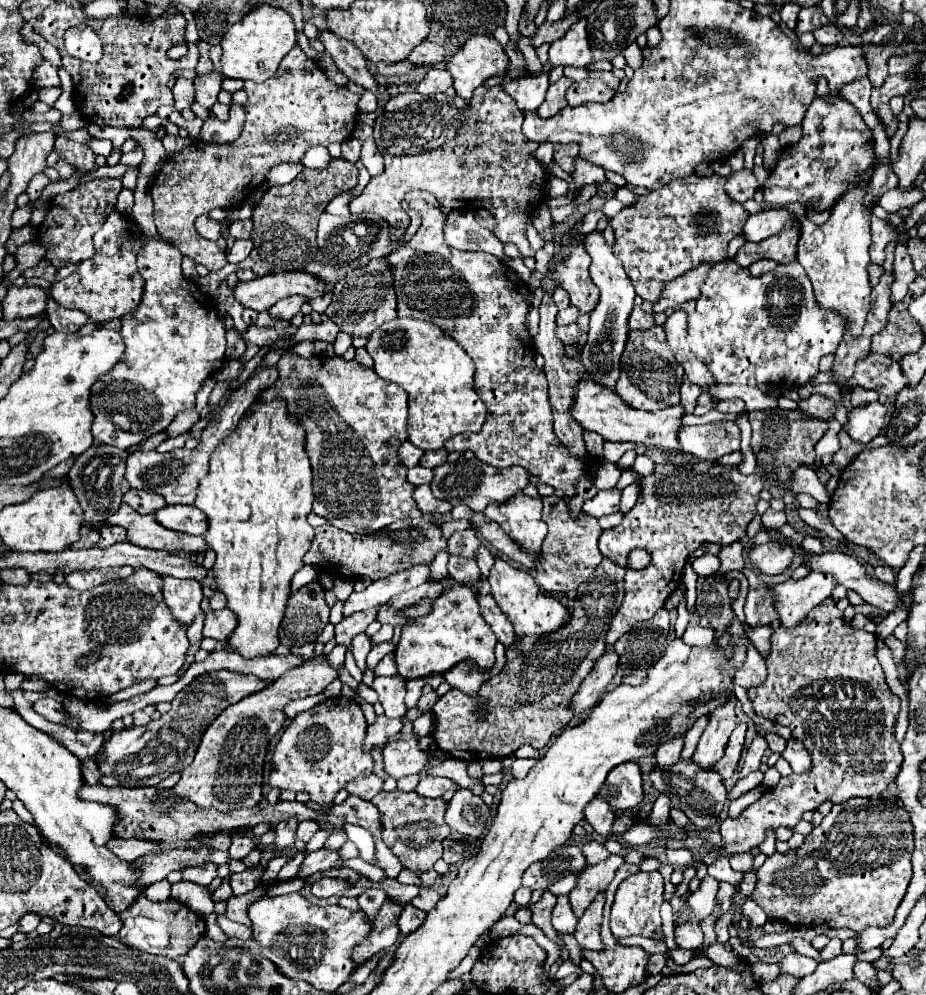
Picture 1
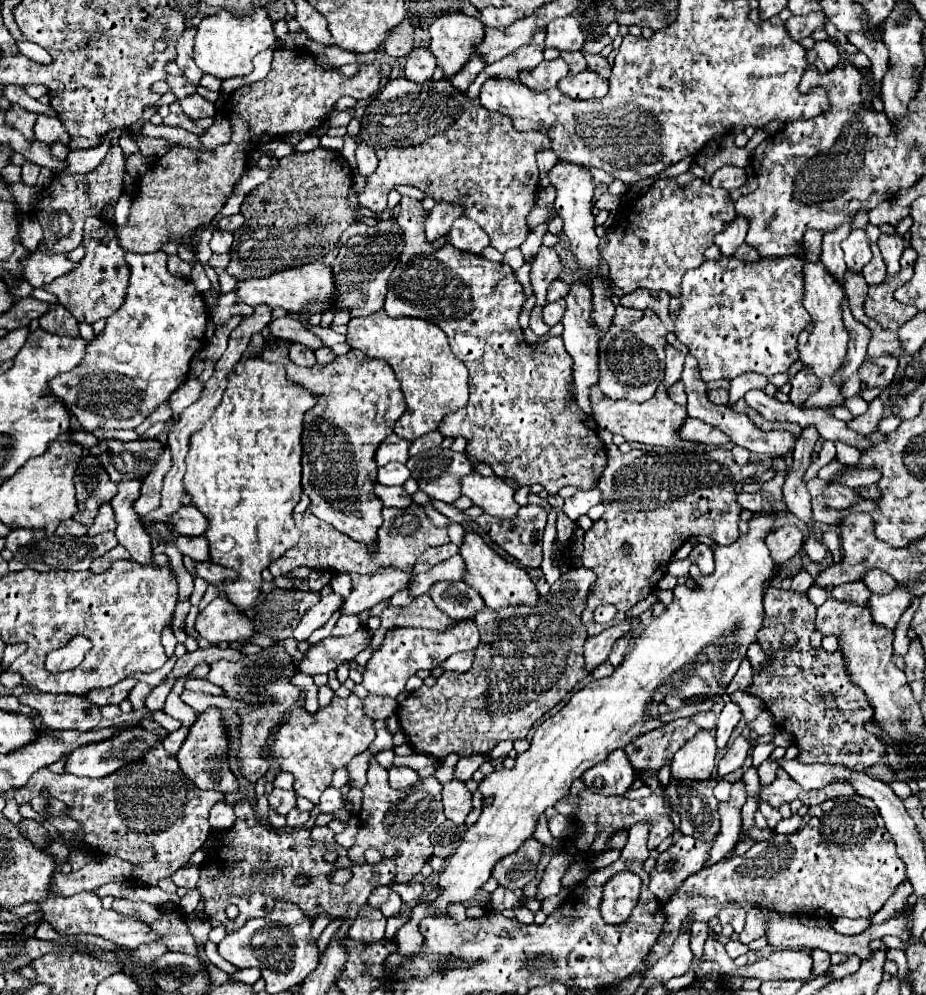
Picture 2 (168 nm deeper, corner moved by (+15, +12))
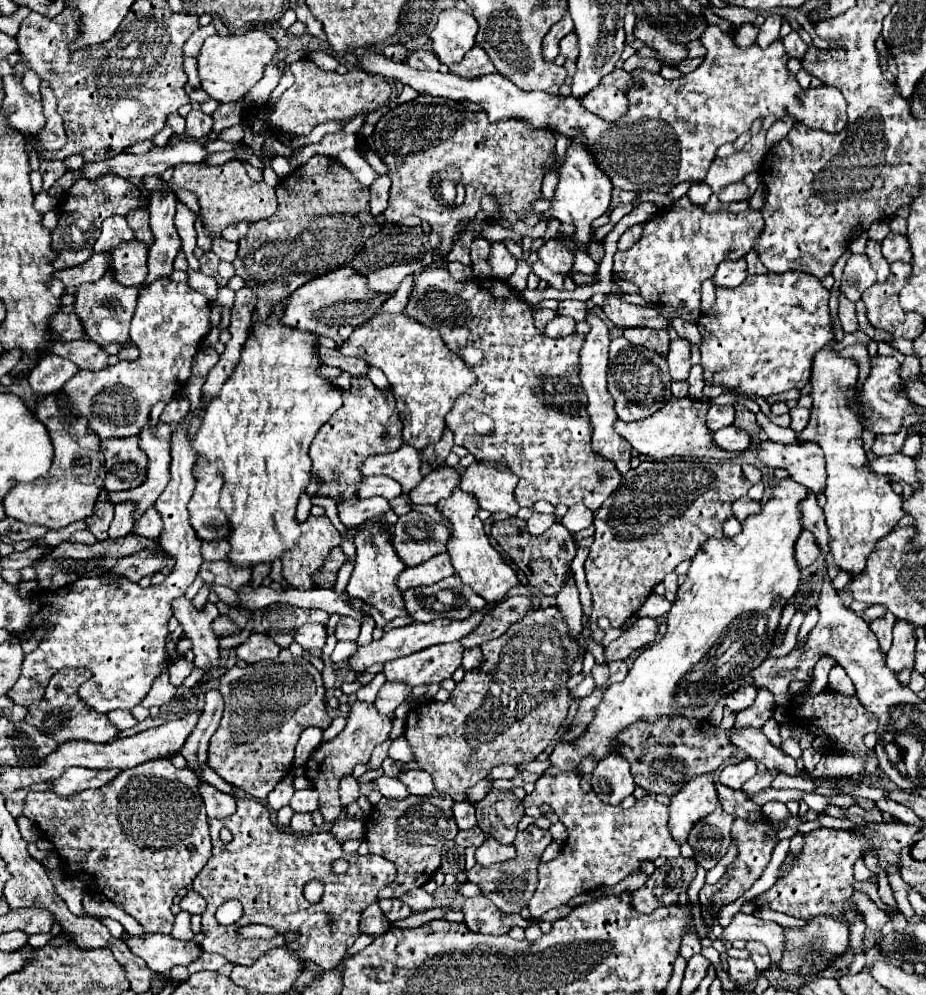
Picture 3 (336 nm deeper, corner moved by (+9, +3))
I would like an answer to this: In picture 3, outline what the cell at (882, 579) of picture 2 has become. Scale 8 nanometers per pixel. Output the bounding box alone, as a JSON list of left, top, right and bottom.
[871,612,895,652]

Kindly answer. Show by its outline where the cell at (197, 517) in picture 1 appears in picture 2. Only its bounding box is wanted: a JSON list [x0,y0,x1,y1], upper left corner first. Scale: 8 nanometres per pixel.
[169,505,209,537]

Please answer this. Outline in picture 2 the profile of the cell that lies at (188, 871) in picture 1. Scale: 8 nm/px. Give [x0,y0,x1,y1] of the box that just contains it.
[171,867,199,891]

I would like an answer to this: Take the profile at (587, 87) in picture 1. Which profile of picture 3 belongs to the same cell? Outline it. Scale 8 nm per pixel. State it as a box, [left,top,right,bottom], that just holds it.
[579,84,627,120]

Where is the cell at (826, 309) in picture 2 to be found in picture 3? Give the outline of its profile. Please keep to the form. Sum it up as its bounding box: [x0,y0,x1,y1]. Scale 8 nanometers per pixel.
[799,338,903,576]

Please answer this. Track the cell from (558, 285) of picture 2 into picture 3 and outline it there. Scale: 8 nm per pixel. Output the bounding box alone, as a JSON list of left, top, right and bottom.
[557,300,587,322]

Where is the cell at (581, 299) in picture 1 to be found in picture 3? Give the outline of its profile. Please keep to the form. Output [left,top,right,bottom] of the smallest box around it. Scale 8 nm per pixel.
[581,312,631,474]

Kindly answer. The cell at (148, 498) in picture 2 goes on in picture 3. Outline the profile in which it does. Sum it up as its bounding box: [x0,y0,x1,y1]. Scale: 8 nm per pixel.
[133,506,163,540]

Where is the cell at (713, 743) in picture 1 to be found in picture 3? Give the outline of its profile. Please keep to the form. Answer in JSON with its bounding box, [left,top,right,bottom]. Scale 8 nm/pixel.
[669,772,717,844]

